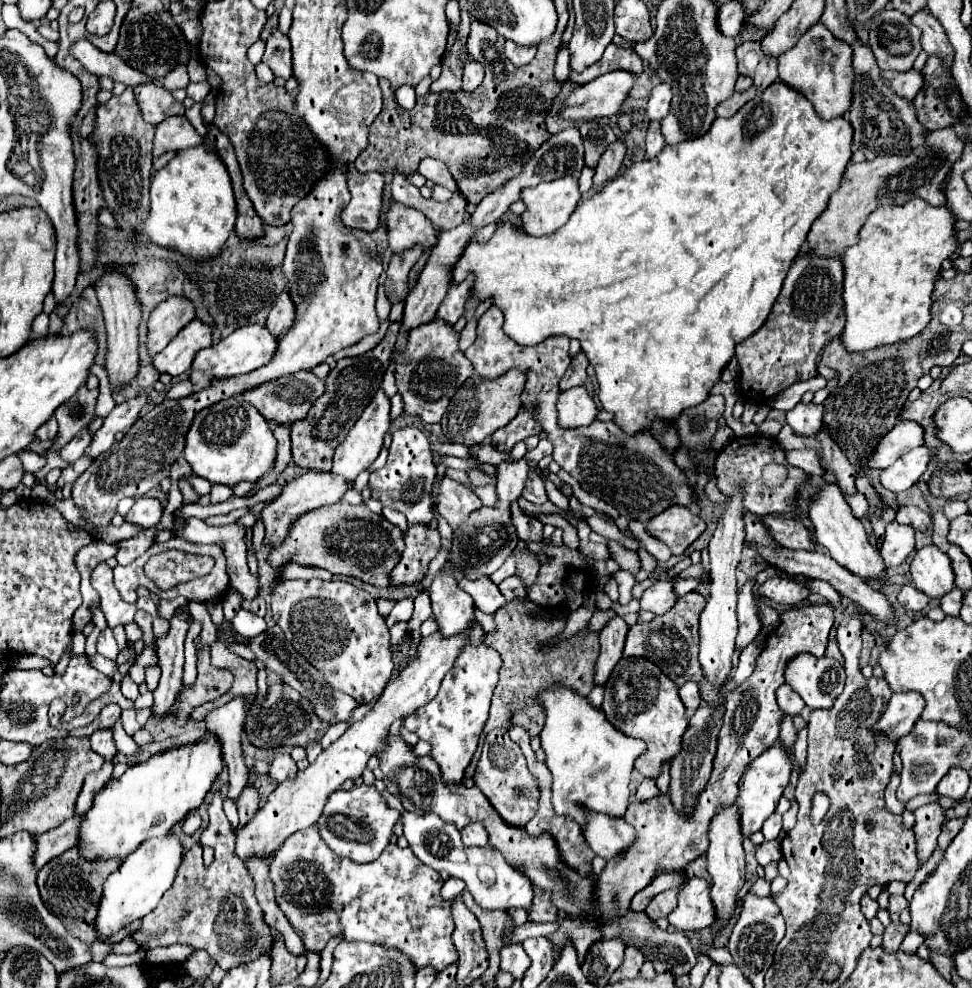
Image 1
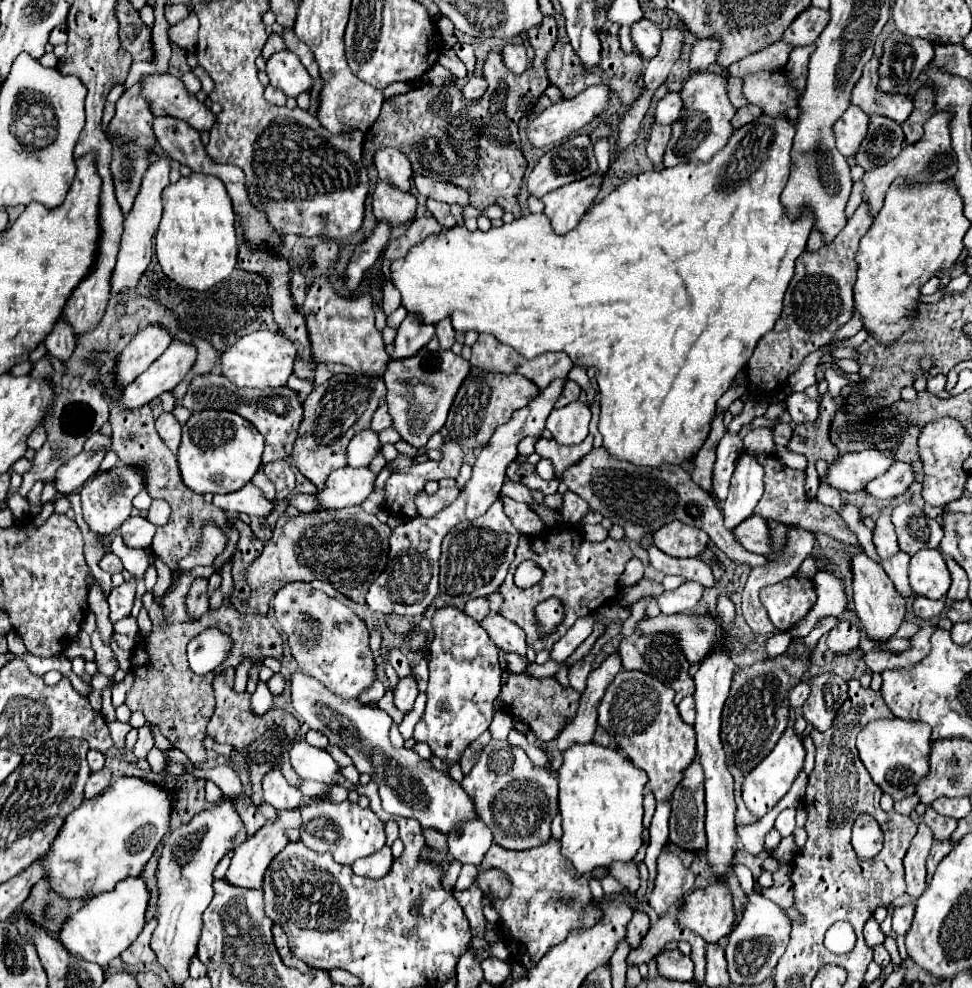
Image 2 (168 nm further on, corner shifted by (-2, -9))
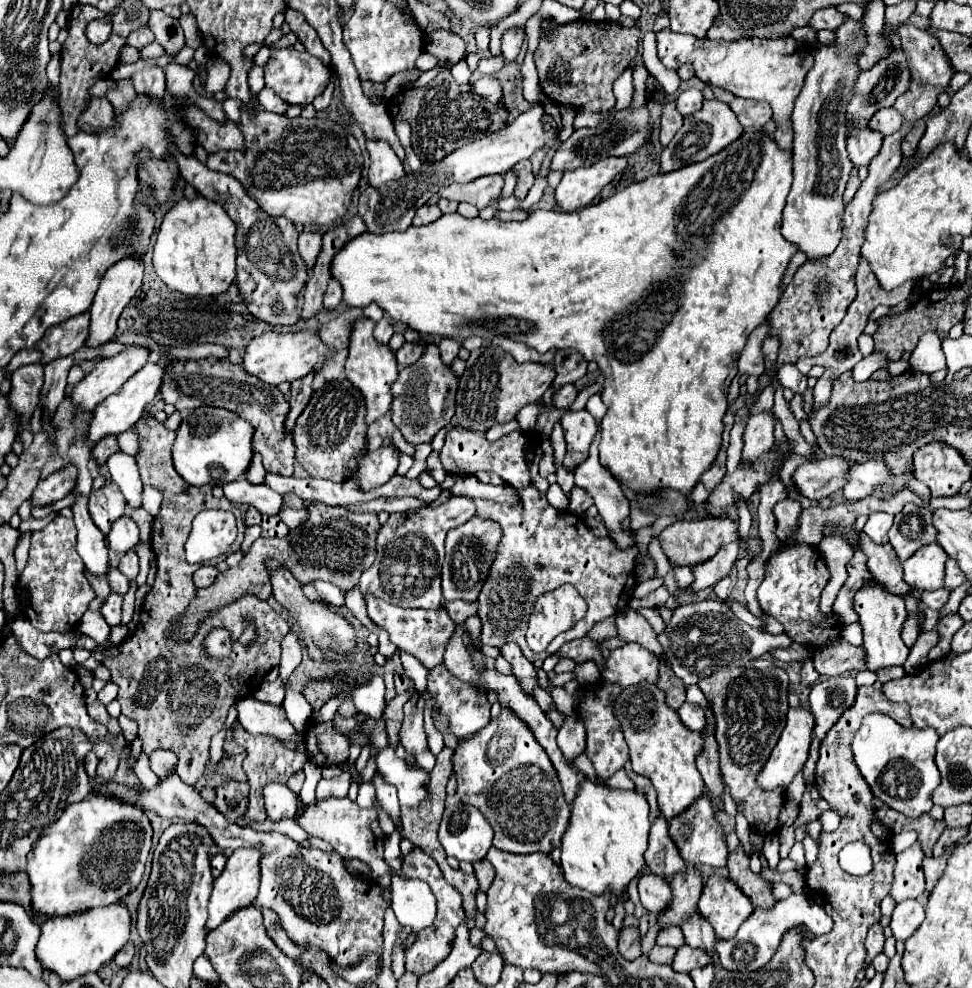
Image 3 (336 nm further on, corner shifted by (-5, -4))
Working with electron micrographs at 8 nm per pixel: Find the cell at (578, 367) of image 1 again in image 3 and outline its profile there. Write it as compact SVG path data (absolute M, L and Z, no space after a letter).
M565 385L553 395L553 407L565 409L575 401L575 397L577 397L577 387L575 385Z

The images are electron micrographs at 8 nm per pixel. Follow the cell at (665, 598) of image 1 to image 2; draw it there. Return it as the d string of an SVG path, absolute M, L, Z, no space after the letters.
M686 582L686 584L682 584L676 590L662 592L656 600L658 600L660 612L666 614L666 616L672 616L672 614L680 614L680 612L696 608L702 592L704 592L702 584L698 584L698 582Z

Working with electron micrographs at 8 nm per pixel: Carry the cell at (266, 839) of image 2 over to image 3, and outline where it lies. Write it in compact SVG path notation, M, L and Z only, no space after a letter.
M237 849L231 853L223 873L213 881L213 891L209 897L209 919L205 925L207 931L213 931L213 927L221 925L221 921L233 915L233 911L249 907L255 901L259 887L259 859L261 855L257 849Z

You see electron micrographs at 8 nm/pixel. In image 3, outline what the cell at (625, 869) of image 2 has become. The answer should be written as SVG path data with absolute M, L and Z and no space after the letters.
M645 875L641 881L639 881L639 897L641 897L641 903L643 907L653 913L653 915L661 915L673 893L671 893L671 887L667 881L663 881L661 877L655 877L655 875Z

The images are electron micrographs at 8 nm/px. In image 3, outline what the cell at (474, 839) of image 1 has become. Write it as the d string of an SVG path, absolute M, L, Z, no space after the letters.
M455 803L445 807L439 841L447 857L475 863L485 859L493 841L493 829L477 807Z

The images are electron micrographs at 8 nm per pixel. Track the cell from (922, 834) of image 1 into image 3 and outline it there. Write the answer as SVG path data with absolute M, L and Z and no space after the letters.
M915 843L903 853L897 855L895 865L895 879L889 895L895 903L901 903L905 899L917 899L925 893L925 879L923 879L923 851L921 845Z

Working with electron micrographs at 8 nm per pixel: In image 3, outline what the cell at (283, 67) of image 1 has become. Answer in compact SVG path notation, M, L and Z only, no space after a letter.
M293 47L285 49L271 49L271 57L265 63L265 87L271 87L285 103L289 105L309 105L313 103L315 97L319 97L327 83L329 83L329 67L321 63L321 59L309 55L309 53L299 53Z

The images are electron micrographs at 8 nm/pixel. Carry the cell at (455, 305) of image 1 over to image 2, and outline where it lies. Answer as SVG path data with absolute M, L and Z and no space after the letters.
M440 320L436 324L436 336L440 340L440 346L444 350L450 350L450 346L454 344L454 328L452 328L452 322L450 320Z

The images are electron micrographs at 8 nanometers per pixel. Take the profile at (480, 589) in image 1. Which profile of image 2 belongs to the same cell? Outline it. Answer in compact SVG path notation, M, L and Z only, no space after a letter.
M490 612L482 620L482 628L486 628L494 644L504 652L516 652L520 656L526 656L526 634L522 632L522 628L518 628L518 624L512 624L498 612Z

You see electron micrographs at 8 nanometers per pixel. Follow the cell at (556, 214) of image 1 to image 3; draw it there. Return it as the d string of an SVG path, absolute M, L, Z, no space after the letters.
M607 157L593 167L567 171L555 189L557 207L567 213L587 207L601 193L601 189L609 185L625 167L625 157Z

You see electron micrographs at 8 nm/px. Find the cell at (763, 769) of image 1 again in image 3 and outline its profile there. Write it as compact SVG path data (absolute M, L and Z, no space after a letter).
M789 707L787 711L787 725L781 733L777 747L773 749L769 761L765 763L763 771L759 773L757 781L761 789L775 789L775 787L789 787L793 777L803 769L811 733L813 733L813 713L807 707Z

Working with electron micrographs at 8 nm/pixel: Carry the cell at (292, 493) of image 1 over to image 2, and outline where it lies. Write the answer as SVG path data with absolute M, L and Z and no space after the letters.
M344 466L334 470L326 480L326 488L316 494L318 510L336 510L362 504L372 492L374 480L376 476L368 468Z

